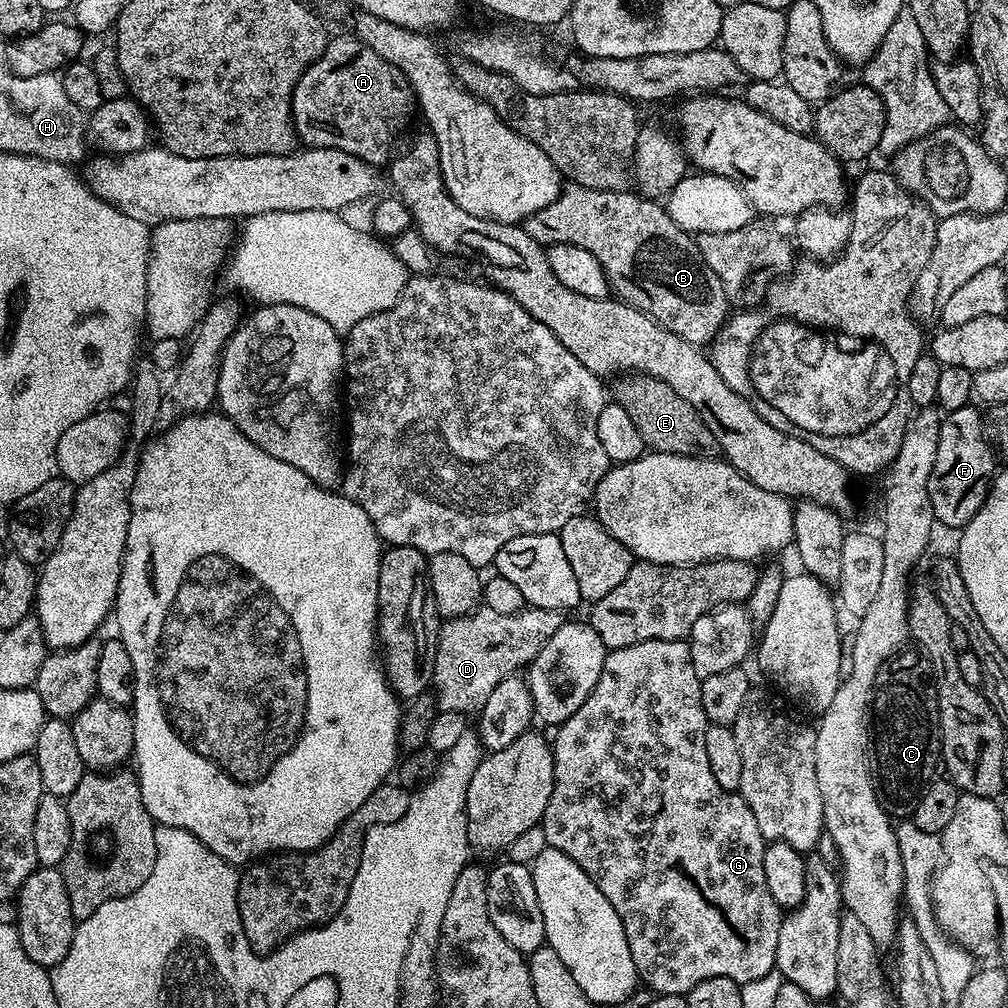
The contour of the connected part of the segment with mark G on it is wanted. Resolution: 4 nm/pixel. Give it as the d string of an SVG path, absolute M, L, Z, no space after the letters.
M687 639L647 640L646 642L631 644L625 648L611 649L608 657L604 660L602 674L598 678L590 698L586 698L586 702L582 702L582 706L578 706L578 710L574 710L574 714L570 714L570 718L566 718L566 722L555 729L556 740L551 741L552 757L554 758L554 790L550 794L550 802L546 802L546 814L542 821L546 842L549 848L562 850L562 854L566 854L574 862L578 862L578 866L582 866L582 870L590 878L590 882L594 882L594 886L598 886L598 890L602 890L602 894L606 894L606 902L610 902L610 906L614 906L614 910L618 910L618 918L622 918L622 926L626 930L630 954L634 958L636 975L643 983L645 980L653 988L653 993L661 996L684 996L694 986L698 986L698 982L702 982L706 978L718 978L719 976L735 980L739 985L746 984L752 979L762 978L768 971L775 969L776 955L778 954L778 930L782 919L782 909L776 905L774 898L770 898L770 889L766 887L766 874L762 870L762 858L764 857L766 841L762 830L758 830L758 821L755 820L754 813L750 811L750 806L746 806L744 799L736 792L728 792L722 786L718 786L718 781L714 779L714 774L710 771L710 762L706 759L706 730L709 722L706 718L706 712L702 710L700 681L701 677L696 675L692 665L692 650Z

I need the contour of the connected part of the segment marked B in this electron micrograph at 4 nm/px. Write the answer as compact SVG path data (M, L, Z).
M569 183L561 187L560 196L554 198L554 202L538 210L538 214L529 216L522 226L526 234L530 234L530 238L534 238L534 242L541 246L573 244L582 246L582 250L590 250L590 254L598 258L608 279L611 295L615 299L642 310L642 314L654 318L656 324L678 334L678 338L686 342L697 346L711 345L716 332L730 316L728 291L722 286L718 274L714 274L714 270L710 270L710 266L702 258L695 239L689 233L683 232L678 222L674 222L674 218L670 218L667 207L655 199L628 191L607 192Z

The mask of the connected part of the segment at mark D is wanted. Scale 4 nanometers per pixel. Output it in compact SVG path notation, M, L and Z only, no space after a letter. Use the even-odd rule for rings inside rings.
M477 606L464 616L444 620L436 632L436 657L432 663L430 685L437 709L442 712L479 713L494 686L517 669L527 669L538 650L554 638L565 622L565 617L559 612L531 606L521 608L515 616Z

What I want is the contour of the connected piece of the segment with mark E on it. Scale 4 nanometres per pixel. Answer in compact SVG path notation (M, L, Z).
M624 374L613 379L611 384L611 399L630 414L634 426L638 426L638 434L642 434L645 449L679 456L712 458L717 455L716 439L710 434L706 422L702 422L694 406L690 406L686 398L678 398L666 382L643 374Z

